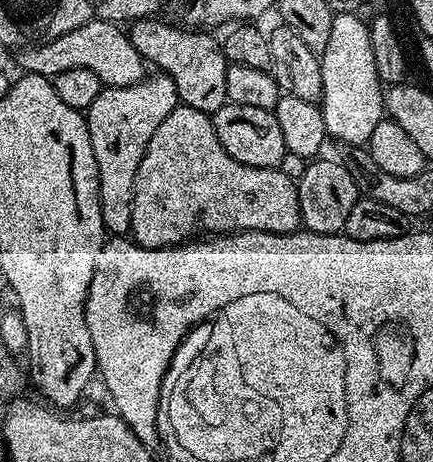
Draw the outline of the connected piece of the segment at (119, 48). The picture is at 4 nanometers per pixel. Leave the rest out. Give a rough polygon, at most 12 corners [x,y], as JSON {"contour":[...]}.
{"contour":[[111,20],[20,49],[22,73],[138,84],[147,62]]}

